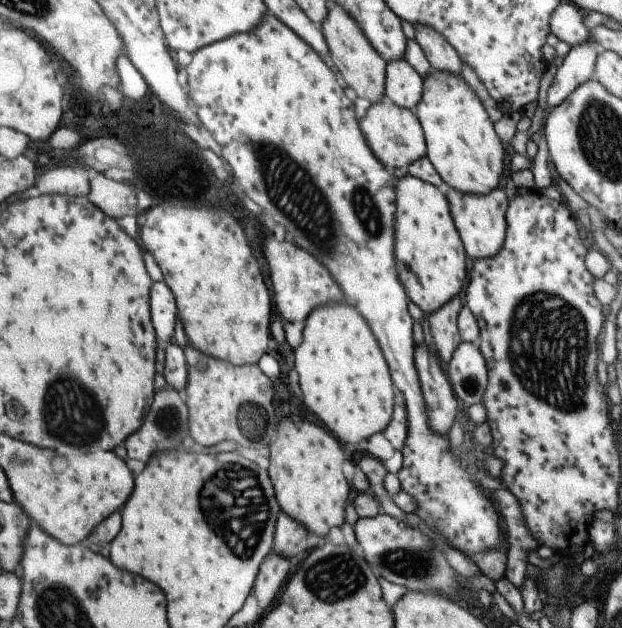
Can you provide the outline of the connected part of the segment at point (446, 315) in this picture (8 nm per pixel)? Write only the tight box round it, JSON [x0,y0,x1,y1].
[429,295,464,365]

